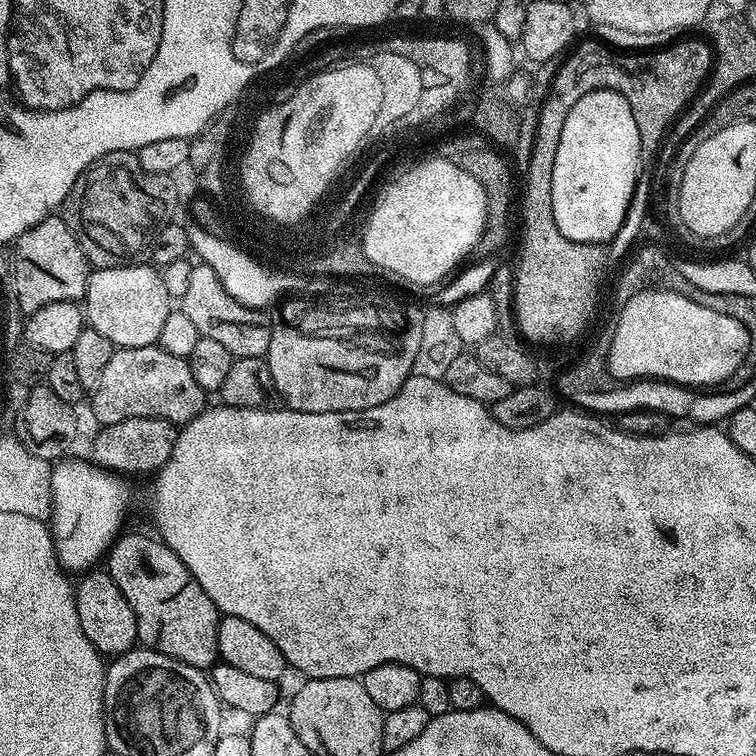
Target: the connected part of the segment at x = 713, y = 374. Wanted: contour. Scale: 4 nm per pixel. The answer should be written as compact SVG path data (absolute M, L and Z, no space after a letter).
M645 290L637 294L636 297L630 298L626 302L624 309L620 312L617 320L617 328L614 330L613 342L608 352L608 371L613 378L619 382L631 382L637 378L655 378L657 380L667 380L673 384L682 384L685 386L693 386L692 384L712 384L708 386L720 386L723 380L728 380L748 359L748 331L742 326L742 322L738 322L734 318L730 318L726 314L718 314L718 310L706 310L706 306L698 306L695 302L690 302L690 298L684 298L680 294L661 291L661 290Z

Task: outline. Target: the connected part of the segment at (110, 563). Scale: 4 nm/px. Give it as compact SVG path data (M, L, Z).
M140 532L121 535L116 543L108 550L106 570L114 582L118 582L118 590L122 590L126 602L130 602L130 610L134 610L136 619L136 639L145 648L152 648L166 658L174 658L186 666L194 666L201 670L211 669L217 663L218 626L221 612L216 609L214 602L198 586L194 574L186 570L182 558L178 558L172 550L165 546L164 541L155 535L143 536Z

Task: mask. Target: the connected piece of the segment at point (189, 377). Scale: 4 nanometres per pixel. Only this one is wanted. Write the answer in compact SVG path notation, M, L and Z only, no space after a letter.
M156 344L137 348L116 348L110 363L102 370L102 378L98 378L98 386L91 389L90 400L91 396L92 416L100 426L126 422L126 418L143 416L157 416L177 426L183 426L192 421L206 407L206 401L204 401L206 393L202 390L202 386L198 386L198 382L194 382L194 374L190 370L187 359L170 354Z

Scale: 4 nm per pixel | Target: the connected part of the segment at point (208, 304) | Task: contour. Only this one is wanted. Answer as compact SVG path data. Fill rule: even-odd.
M193 263L190 283L182 298L182 311L193 320L200 337L214 338L214 342L219 342L220 345L226 346L226 350L230 350L233 358L267 357L273 325L273 321L268 320L269 313L237 302L226 290L226 286L222 286L218 274L214 274L210 266Z

